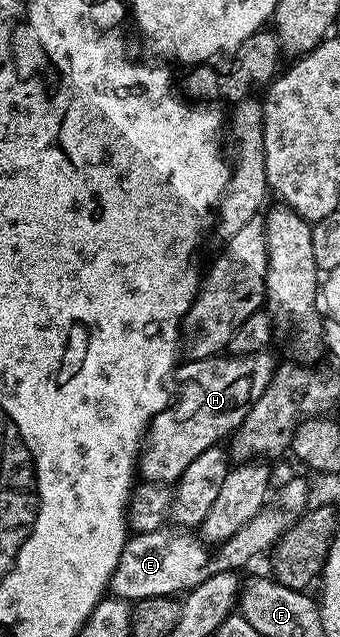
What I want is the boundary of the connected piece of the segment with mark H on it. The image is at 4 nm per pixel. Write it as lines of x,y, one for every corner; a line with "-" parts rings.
269,351
199,357
186,362
175,370
177,402
154,415
145,434
139,473
146,481
176,483
195,458
240,427
278,367

